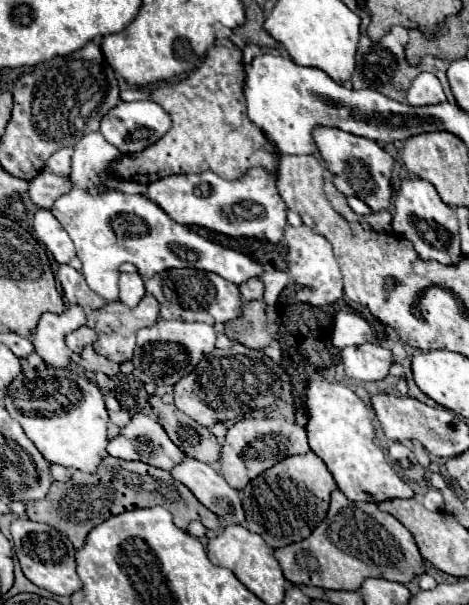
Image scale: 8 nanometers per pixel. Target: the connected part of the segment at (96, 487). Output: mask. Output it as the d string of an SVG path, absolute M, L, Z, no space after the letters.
M105 457L95 473L81 473L73 471L73 477L69 481L75 487L65 487L65 483L55 481L41 501L27 501L25 515L31 521L53 525L57 531L65 533L69 541L79 549L85 543L85 535L99 523L103 523L111 515L119 515L123 511L133 511L141 507L167 507L173 513L173 521L179 529L187 531L191 521L201 521L207 529L217 529L219 519L215 513L211 513L207 507L203 507L195 495L169 471L157 469L153 465L147 465L143 461L125 461L117 457Z

